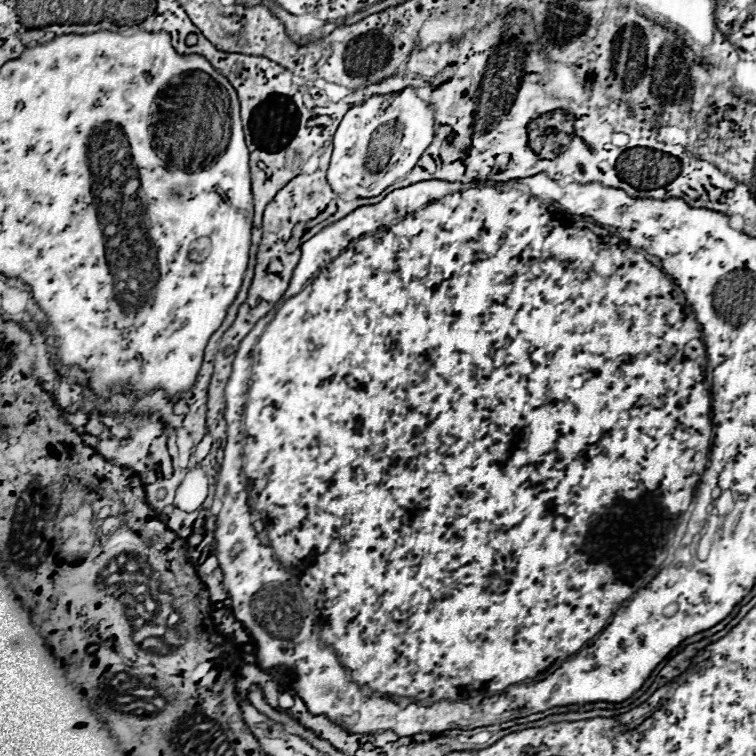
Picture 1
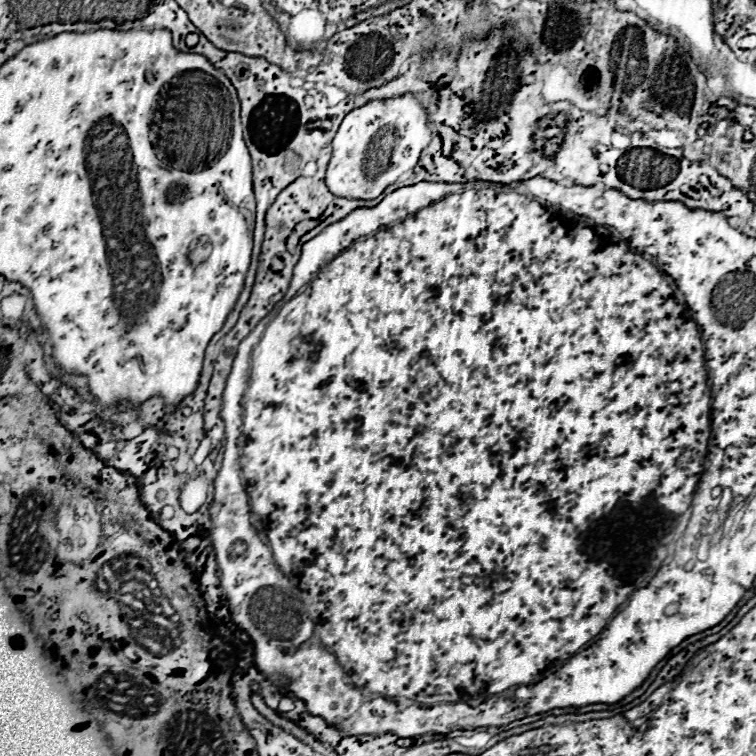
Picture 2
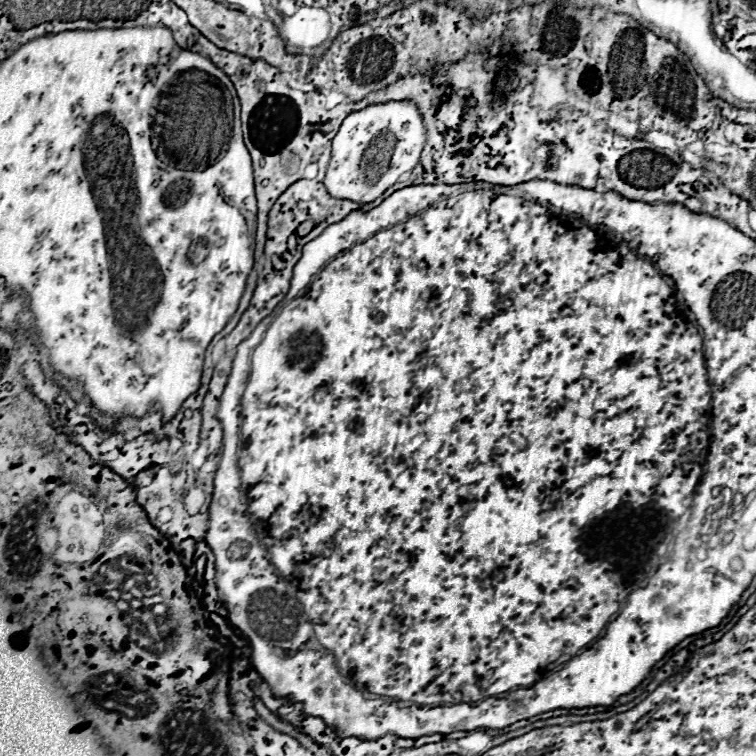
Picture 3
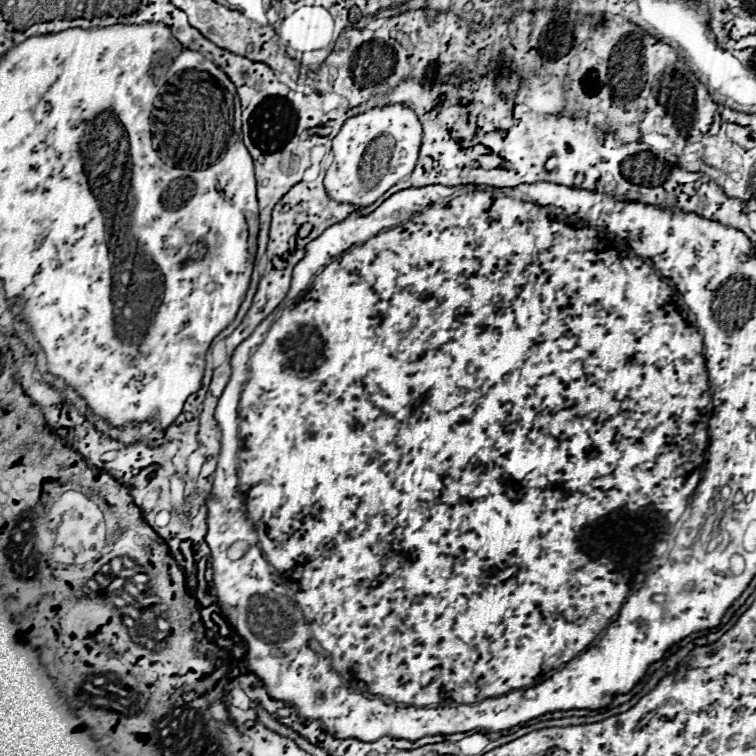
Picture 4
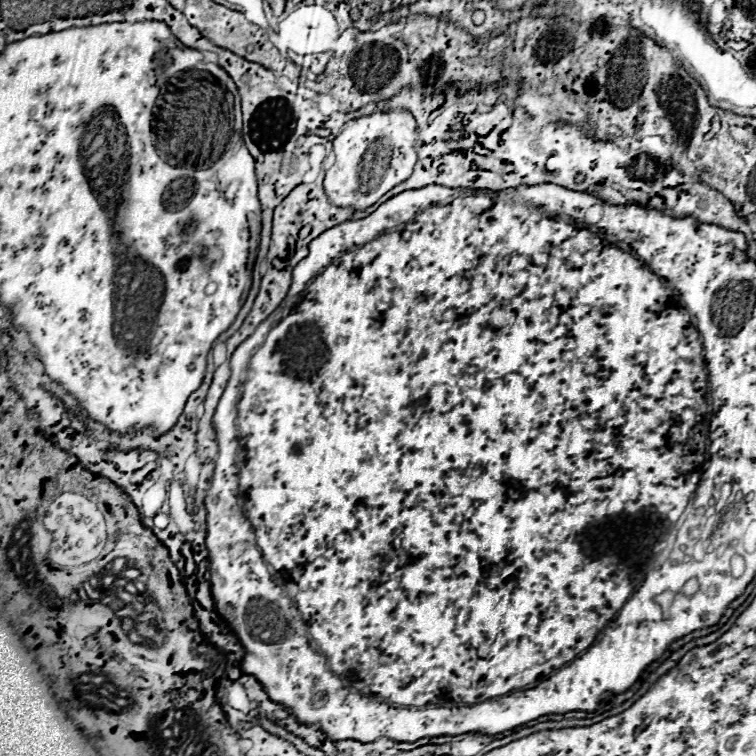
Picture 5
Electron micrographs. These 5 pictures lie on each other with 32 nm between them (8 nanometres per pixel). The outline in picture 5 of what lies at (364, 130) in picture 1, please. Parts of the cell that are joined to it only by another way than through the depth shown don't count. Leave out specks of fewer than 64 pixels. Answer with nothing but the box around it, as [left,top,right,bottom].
[324,112,416,212]

